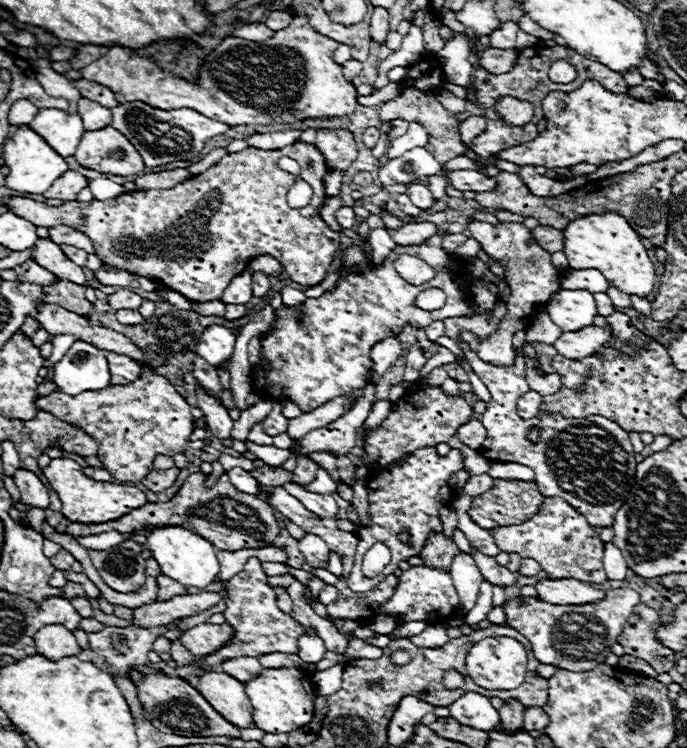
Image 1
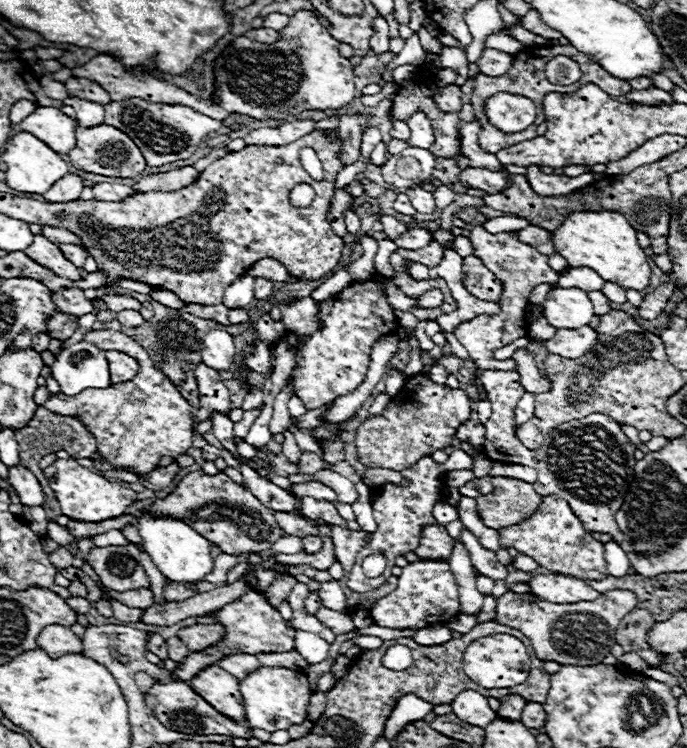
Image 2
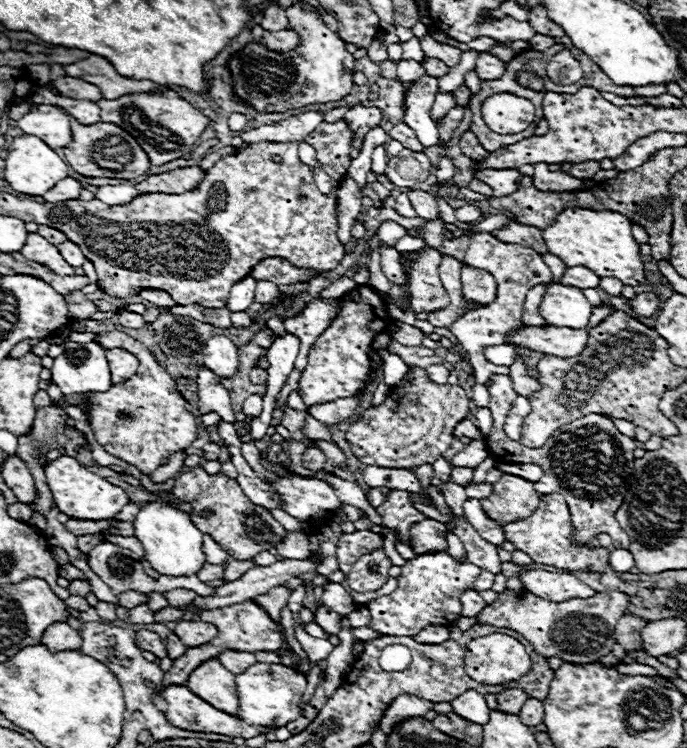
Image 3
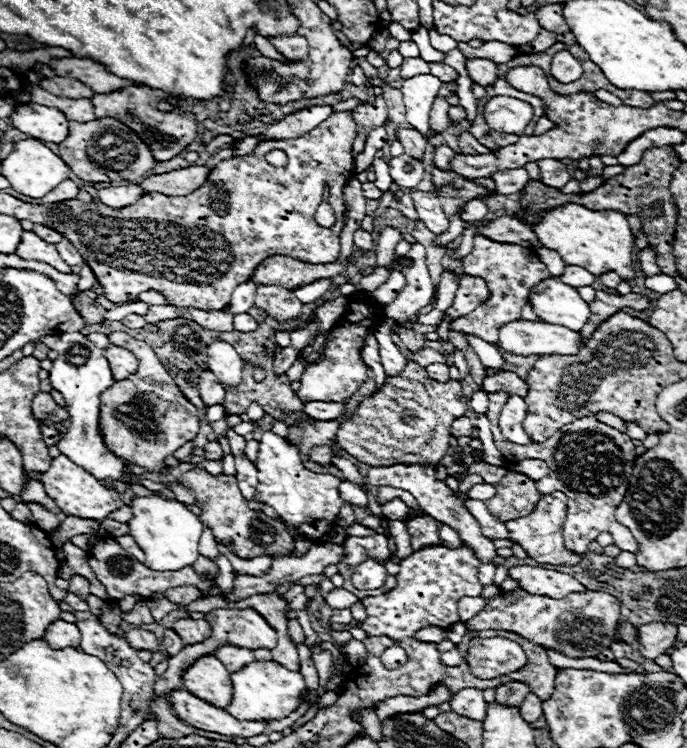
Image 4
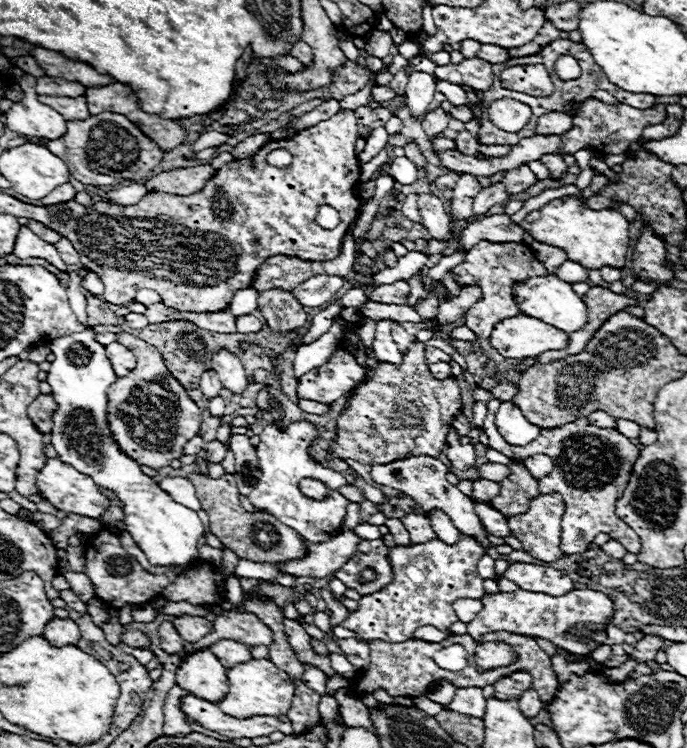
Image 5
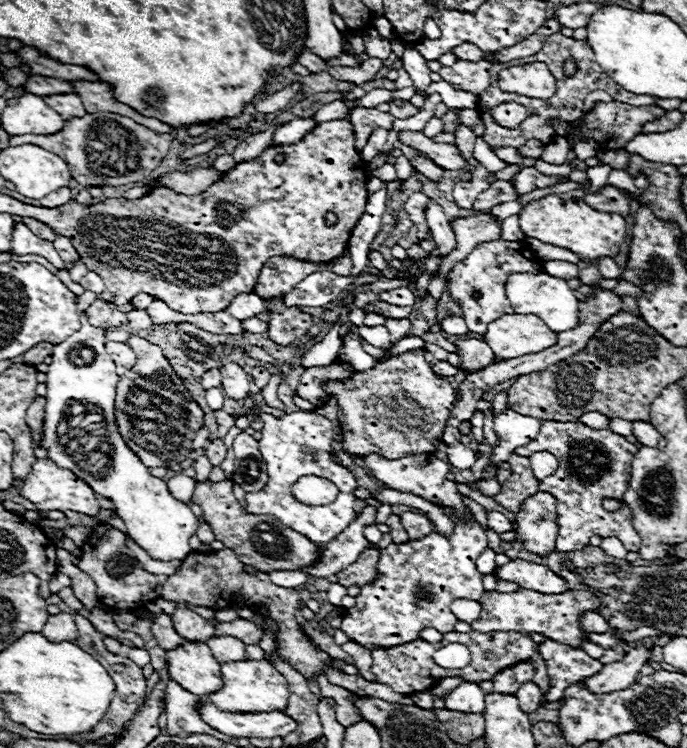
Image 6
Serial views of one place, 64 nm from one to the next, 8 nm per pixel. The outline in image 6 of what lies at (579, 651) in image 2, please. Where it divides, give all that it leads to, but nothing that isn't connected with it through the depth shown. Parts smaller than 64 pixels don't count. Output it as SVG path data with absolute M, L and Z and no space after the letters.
M520 588L518 592L486 592L480 598L482 614L476 622L472 622L472 630L478 632L522 632L522 634L544 634L556 642L564 642L572 648L578 648L584 638L584 630L578 626L578 614L582 610L594 610L598 606L598 598L590 592L582 590L566 590L564 594L540 594L534 590Z

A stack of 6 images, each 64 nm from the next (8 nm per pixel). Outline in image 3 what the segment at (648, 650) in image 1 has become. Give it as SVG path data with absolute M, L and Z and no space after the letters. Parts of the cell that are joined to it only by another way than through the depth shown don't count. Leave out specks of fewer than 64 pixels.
M622 616L616 626L616 642L622 644L626 650L642 650L642 638L640 632L648 622L634 618L634 616Z

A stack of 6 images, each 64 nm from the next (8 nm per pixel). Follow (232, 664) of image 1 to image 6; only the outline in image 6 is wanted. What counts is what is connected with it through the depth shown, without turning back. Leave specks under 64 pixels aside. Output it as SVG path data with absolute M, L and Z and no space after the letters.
M212 636L206 640L208 648L212 650L212 654L218 658L218 662L238 662L244 660L244 648L246 644L240 642L238 638L230 638L230 636Z

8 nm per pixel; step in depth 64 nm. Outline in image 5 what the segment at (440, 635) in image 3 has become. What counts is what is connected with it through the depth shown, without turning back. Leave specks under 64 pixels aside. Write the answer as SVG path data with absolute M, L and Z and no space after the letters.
M422 626L420 630L416 630L416 634L414 634L414 638L418 638L418 640L424 640L424 642L442 642L444 638L446 638L446 632L442 632L442 630L436 630L434 626Z

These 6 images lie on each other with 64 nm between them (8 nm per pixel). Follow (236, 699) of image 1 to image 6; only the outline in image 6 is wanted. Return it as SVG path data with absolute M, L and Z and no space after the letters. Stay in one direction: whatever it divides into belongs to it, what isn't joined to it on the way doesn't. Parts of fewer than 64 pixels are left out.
M184 642L174 650L166 650L166 668L174 682L178 682L182 688L198 696L208 696L222 686L220 664L204 642Z

